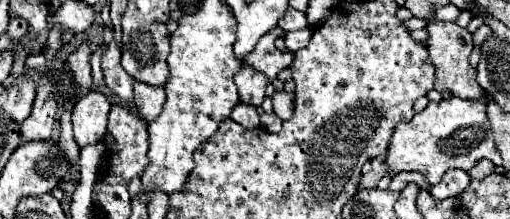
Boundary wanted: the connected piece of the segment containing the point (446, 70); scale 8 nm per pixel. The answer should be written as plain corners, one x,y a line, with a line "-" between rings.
431,21
431,23
427,23
425,31
429,33
425,47
431,53
431,59
437,69
437,77
439,77
439,81
435,81
435,89
439,93
449,91
451,95
461,97
461,99
483,101
485,91
483,91
483,87
479,87
479,83
475,79
477,71
469,65
469,55
473,49
473,35
467,29
463,29
455,23
445,23
445,21

